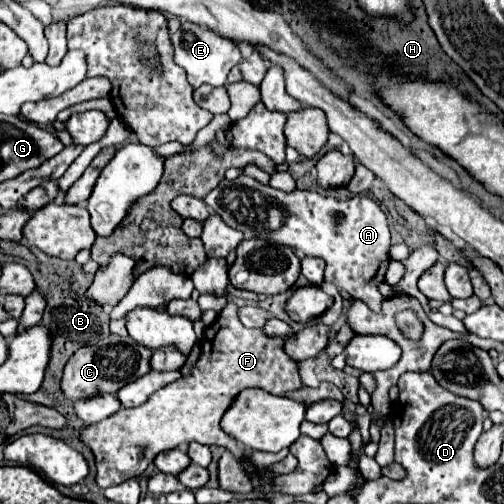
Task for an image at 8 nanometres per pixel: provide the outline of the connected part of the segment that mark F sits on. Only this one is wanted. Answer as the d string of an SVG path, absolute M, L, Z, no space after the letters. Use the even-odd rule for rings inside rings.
M227 304L217 320L205 330L201 354L191 374L153 392L145 404L137 408L119 408L101 424L81 430L81 440L93 450L97 460L97 484L109 488L139 476L155 460L159 452L177 448L181 442L199 442L205 446L223 446L237 460L245 458L241 444L223 436L219 420L233 404L235 396L245 388L261 388L269 394L285 394L303 386L299 364L283 350L283 338L269 338L261 330L249 330L237 320L237 306Z

